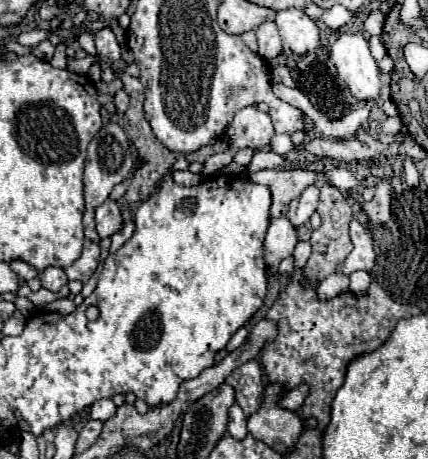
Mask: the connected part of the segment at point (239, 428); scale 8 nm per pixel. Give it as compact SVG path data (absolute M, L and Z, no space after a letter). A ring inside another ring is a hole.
M235 402L231 408L229 408L229 426L227 426L227 432L237 438L237 440L243 440L247 436L247 416L243 414L241 406Z

